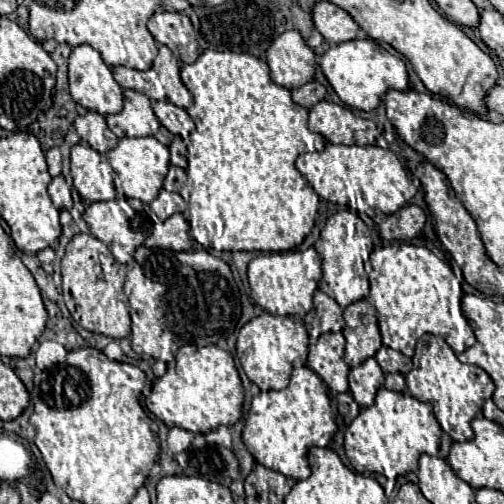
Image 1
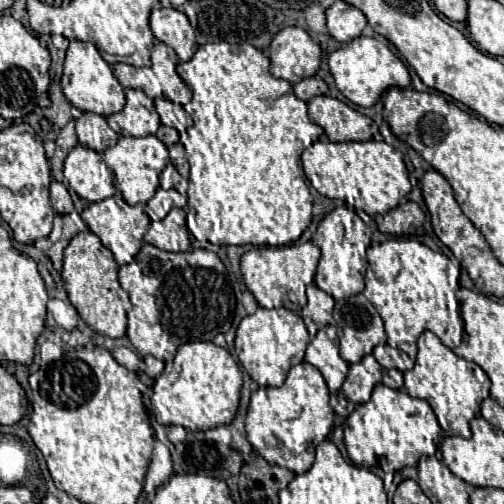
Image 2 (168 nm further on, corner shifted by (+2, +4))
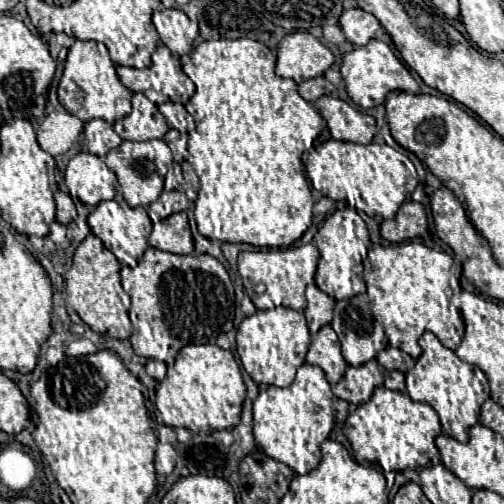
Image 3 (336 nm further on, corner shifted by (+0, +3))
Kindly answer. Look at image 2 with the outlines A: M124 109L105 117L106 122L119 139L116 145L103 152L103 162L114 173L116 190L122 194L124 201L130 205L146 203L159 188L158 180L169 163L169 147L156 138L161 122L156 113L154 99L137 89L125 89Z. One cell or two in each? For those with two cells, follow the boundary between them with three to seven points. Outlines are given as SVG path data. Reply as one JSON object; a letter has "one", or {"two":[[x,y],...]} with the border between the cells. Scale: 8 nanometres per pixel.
{"A":{"two":[[154,135],[150,134],[139,137],[121,135],[119,137]]}}

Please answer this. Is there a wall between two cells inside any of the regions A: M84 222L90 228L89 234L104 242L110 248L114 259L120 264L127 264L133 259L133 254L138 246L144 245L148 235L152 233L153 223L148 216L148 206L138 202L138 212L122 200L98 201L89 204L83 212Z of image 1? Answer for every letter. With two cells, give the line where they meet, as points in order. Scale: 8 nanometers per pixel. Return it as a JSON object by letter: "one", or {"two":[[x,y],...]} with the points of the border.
{"A":"one"}

